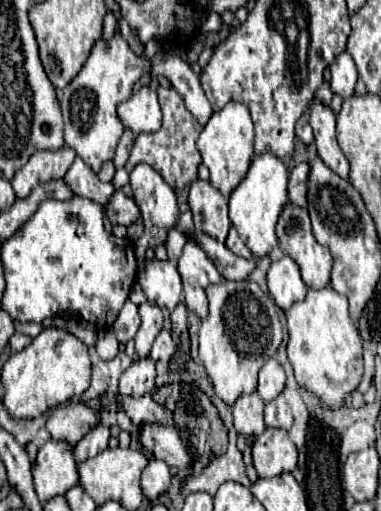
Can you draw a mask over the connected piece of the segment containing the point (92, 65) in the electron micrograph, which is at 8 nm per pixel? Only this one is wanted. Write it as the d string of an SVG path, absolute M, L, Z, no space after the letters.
M116 33L112 41L106 43L102 39L94 45L82 71L64 89L64 97L60 101L66 123L64 141L84 159L84 163L94 173L100 171L102 163L114 157L118 139L124 131L124 125L116 115L116 107L132 95L132 87L144 71L148 71L146 59L138 57L128 47L128 43Z

